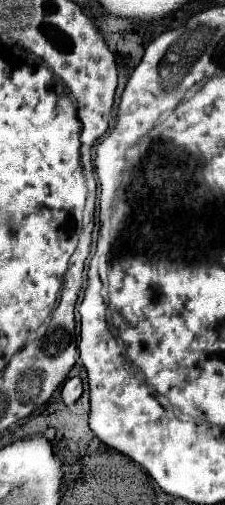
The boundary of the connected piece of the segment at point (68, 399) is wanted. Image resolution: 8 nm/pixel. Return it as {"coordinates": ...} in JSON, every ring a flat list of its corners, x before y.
{"coordinates":[[72,377,72,379,66,379,64,387,62,387,62,399,66,405,72,405,76,403,78,399,82,397,82,381,80,377]]}

